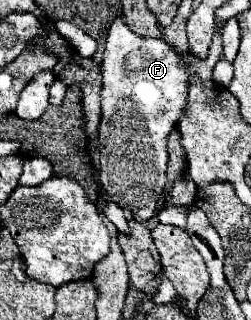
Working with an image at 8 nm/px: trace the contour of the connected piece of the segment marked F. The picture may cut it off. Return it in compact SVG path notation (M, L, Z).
M123 18L113 20L105 52L103 52L103 88L101 88L101 122L99 122L99 154L101 154L101 184L107 192L107 196L117 202L121 208L127 208L133 212L137 220L149 220L157 212L157 202L163 192L163 186L167 182L165 170L167 170L167 136L173 130L173 126L179 122L185 106L187 106L187 88L191 78L209 80L213 66L217 60L223 58L223 46L221 46L221 34L213 36L213 46L207 60L195 58L193 54L187 54L187 60L181 58L165 40L157 38L139 38L135 32L129 30L129 26L123 22Z

